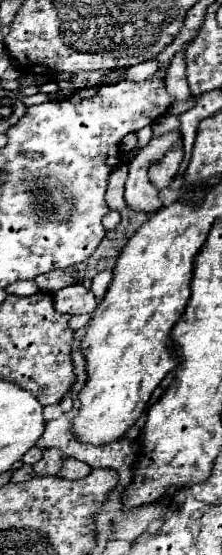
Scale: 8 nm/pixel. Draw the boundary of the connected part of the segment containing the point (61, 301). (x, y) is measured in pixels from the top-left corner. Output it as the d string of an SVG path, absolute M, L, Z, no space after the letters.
M70 285L54 295L54 307L60 313L68 315L80 315L80 313L92 313L96 309L98 301L94 293L82 285Z

